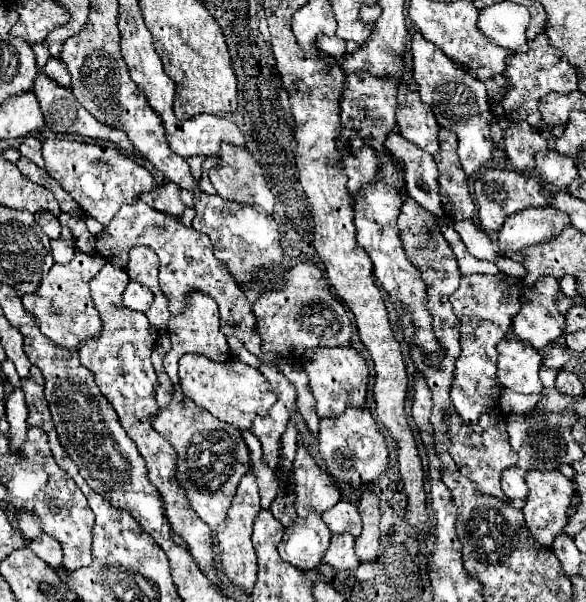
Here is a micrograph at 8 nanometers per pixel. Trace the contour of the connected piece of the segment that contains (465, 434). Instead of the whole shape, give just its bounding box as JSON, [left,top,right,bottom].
[447,410,517,502]

